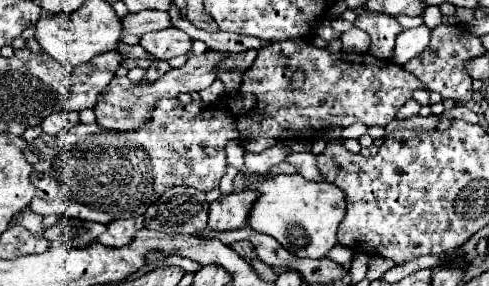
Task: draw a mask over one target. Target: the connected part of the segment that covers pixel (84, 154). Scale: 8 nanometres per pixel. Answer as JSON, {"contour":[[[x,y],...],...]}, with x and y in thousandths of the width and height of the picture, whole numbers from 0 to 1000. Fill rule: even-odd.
{"contour":[[[583,140],[579,154],[550,147],[546,161],[526,175],[517,231],[497,259],[489,336],[460,336],[452,357],[411,385],[407,399],[382,392],[366,350],[325,350],[325,364],[317,364],[313,378],[305,434],[288,441],[284,455],[231,462],[211,455],[198,434],[157,434],[112,476],[84,469],[80,483],[72,483],[51,524],[51,552],[67,580],[63,636],[76,657],[59,734],[84,755],[117,748],[202,783],[223,783],[227,769],[243,769],[252,755],[284,755],[297,748],[301,720],[358,643],[382,643],[415,671],[444,657],[464,580],[456,517],[472,490],[546,476],[562,490],[607,483],[628,497],[636,490],[636,455],[652,469],[669,434],[701,448],[726,427],[742,427],[751,441],[787,441],[808,420],[812,385],[845,336],[849,315],[873,308],[857,273],[824,245],[824,231],[812,231],[800,210],[775,210],[755,182],[673,189],[665,168],[648,168],[624,140]],[[607,238],[624,252],[624,301],[595,315],[591,266]]]}

